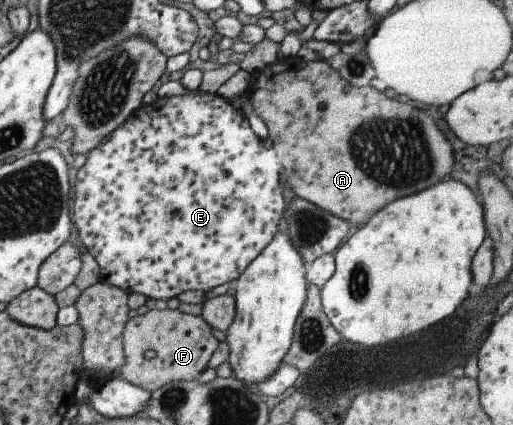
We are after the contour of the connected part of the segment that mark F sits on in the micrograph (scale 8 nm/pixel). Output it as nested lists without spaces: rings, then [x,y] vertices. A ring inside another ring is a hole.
[[[159,303],[158,307],[148,310],[141,316],[129,318],[121,334],[122,354],[124,361],[120,367],[120,380],[133,387],[153,393],[158,387],[180,381],[193,381],[208,367],[208,362],[218,346],[212,331],[199,315],[183,313],[178,309],[169,310],[169,306]],[[145,352],[153,352],[153,358],[145,358]]]

